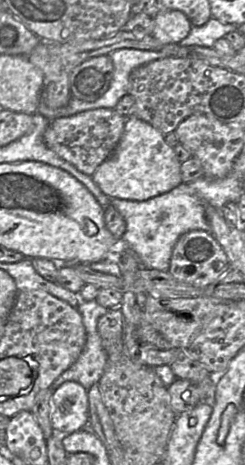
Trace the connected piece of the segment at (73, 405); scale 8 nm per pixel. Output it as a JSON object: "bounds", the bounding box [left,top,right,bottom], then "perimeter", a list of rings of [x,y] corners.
{"bounds":[51,381,88,433],"perimeter":[[[66,381],[53,391],[51,425],[54,430],[73,433],[88,427],[87,391],[74,381]]]}

